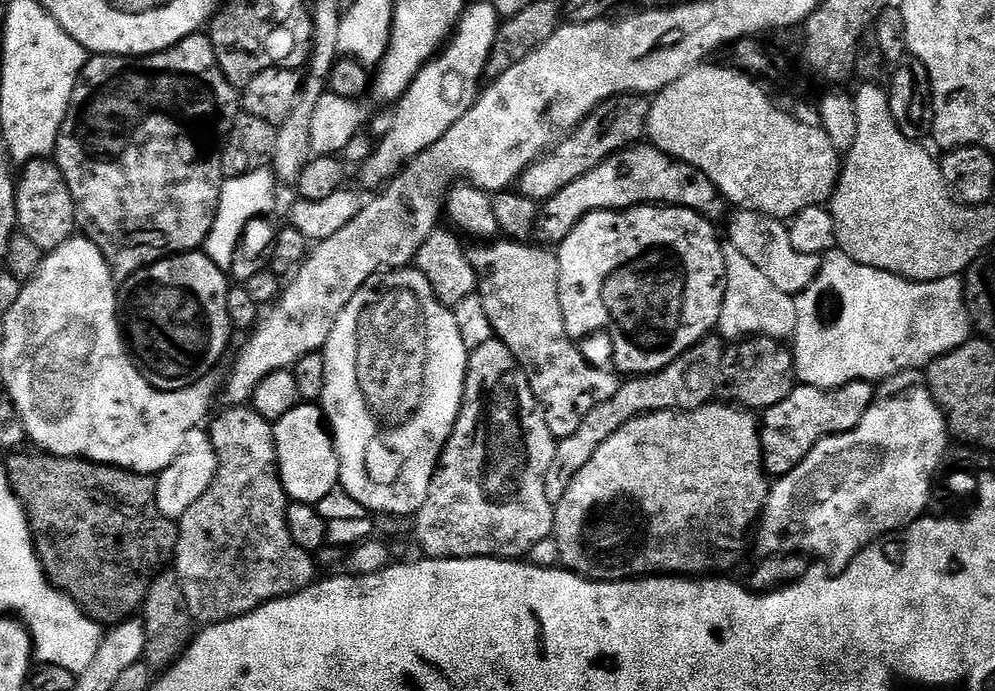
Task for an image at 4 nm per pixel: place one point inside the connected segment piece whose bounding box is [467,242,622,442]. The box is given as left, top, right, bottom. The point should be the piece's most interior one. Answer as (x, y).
(517, 283)

